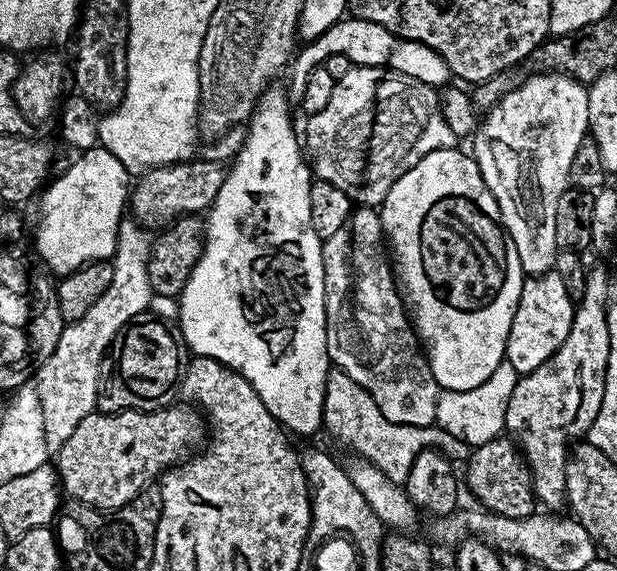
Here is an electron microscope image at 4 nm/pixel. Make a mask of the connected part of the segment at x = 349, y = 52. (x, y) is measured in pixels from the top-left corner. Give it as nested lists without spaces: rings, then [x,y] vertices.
[[[355,16],[348,17],[336,21],[338,23],[326,29],[318,38],[308,43],[301,52],[299,49],[299,52],[295,55],[290,66],[292,76],[290,78],[290,92],[288,92],[293,101],[295,99],[296,102],[303,101],[306,80],[309,78],[310,72],[327,62],[330,56],[338,54],[346,56],[355,66],[388,67],[411,81],[426,83],[433,88],[445,87],[451,81],[452,73],[449,65],[433,49],[426,48],[425,45],[418,44],[416,41],[408,41],[405,38],[398,37],[376,21]]]

